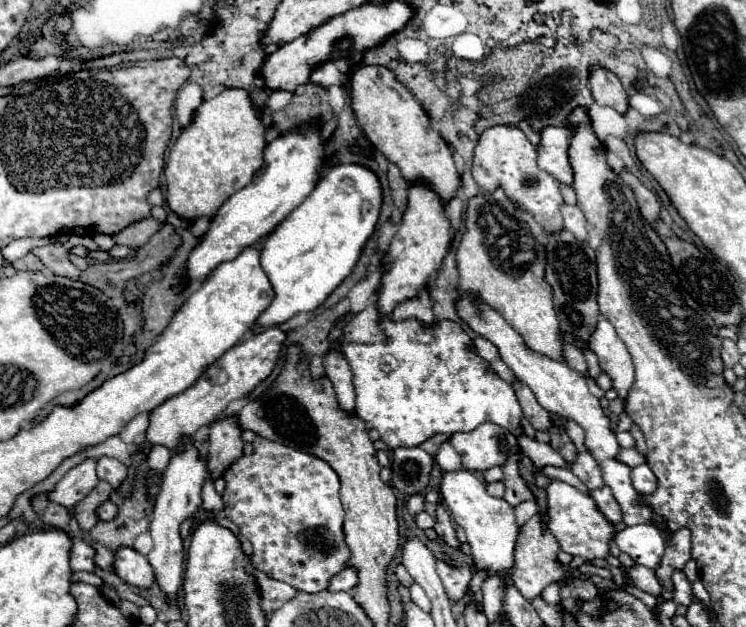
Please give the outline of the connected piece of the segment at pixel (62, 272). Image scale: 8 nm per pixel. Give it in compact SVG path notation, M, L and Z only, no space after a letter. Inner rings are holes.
M69 236L65 244L49 244L43 248L35 248L33 254L39 256L39 260L45 264L47 270L51 270L57 276L69 276L79 278L81 270L69 260L69 250L75 246L75 236Z

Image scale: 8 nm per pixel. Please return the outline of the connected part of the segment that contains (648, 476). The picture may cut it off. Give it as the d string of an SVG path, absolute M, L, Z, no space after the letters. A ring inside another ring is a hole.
M647 464L633 468L633 486L643 494L653 494L653 490L657 490L657 476Z

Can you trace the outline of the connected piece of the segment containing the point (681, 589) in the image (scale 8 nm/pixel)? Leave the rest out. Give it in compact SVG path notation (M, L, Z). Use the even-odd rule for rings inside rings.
M675 570L673 576L671 576L671 582L673 582L673 600L675 600L677 604L691 606L695 598L693 598L691 582L687 580L687 576L685 576L681 570Z

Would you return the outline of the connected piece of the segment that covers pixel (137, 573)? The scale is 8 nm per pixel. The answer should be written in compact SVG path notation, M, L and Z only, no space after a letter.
M121 548L115 552L115 570L119 578L137 588L149 588L155 580L149 560L133 548Z

